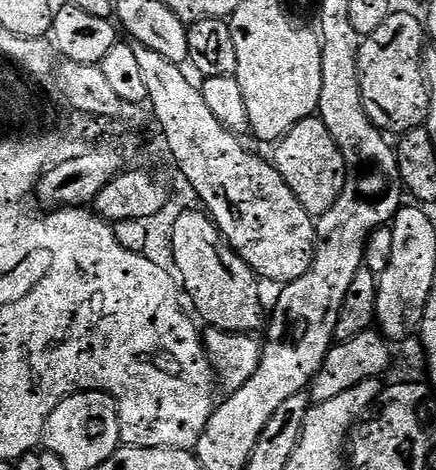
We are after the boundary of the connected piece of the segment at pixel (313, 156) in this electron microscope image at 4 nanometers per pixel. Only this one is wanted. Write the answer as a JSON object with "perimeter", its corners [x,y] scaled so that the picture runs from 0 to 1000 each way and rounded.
{"perimeter":[[[720,245],[688,257],[658,289],[633,302],[631,317],[635,362],[640,372],[649,372],[658,398],[677,406],[677,423],[695,432],[720,466],[759,449],[768,423],[778,423],[791,396],[791,340],[734,247]]]}

